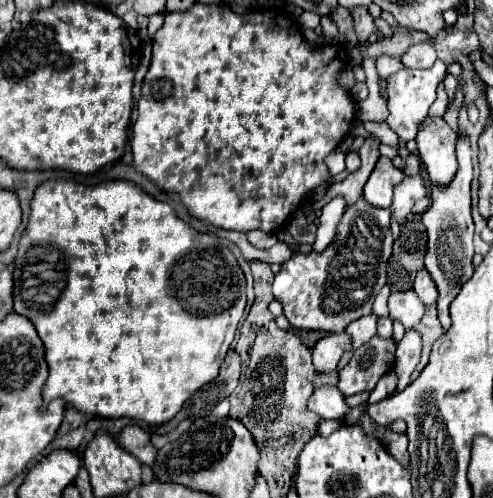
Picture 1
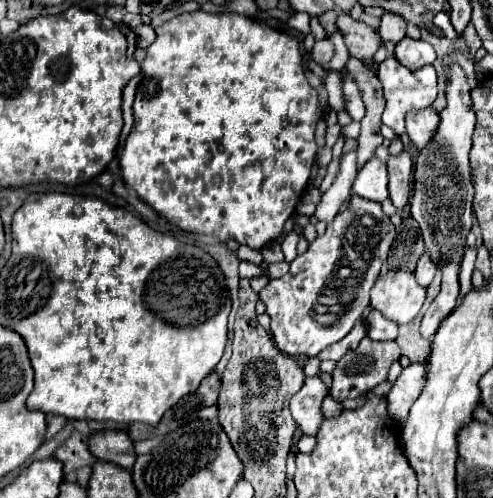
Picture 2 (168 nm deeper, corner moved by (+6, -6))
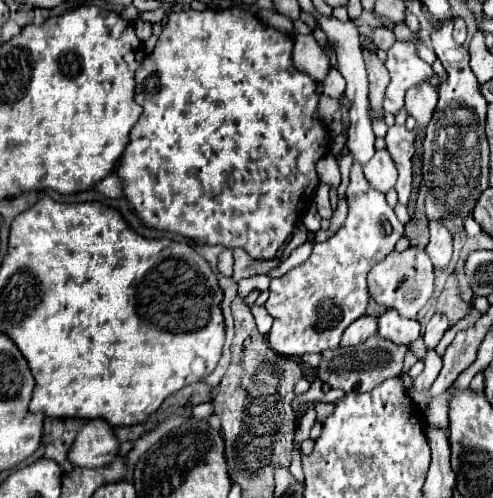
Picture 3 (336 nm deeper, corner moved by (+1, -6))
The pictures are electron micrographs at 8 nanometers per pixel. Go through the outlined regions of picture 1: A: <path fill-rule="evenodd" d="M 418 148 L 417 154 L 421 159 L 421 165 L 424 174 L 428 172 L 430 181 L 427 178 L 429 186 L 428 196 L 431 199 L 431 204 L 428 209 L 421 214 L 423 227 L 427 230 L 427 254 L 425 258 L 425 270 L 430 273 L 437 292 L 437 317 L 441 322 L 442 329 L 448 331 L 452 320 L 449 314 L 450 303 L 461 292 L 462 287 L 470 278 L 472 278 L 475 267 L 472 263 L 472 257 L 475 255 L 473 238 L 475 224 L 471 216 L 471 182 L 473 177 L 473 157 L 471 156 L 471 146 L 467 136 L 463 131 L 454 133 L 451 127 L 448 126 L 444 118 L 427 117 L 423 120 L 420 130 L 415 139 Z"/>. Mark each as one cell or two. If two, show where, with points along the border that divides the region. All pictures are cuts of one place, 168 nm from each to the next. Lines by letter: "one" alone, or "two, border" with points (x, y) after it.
A: two, border (459, 133), (455, 149), (458, 165), (455, 174), (444, 186), (430, 185)

